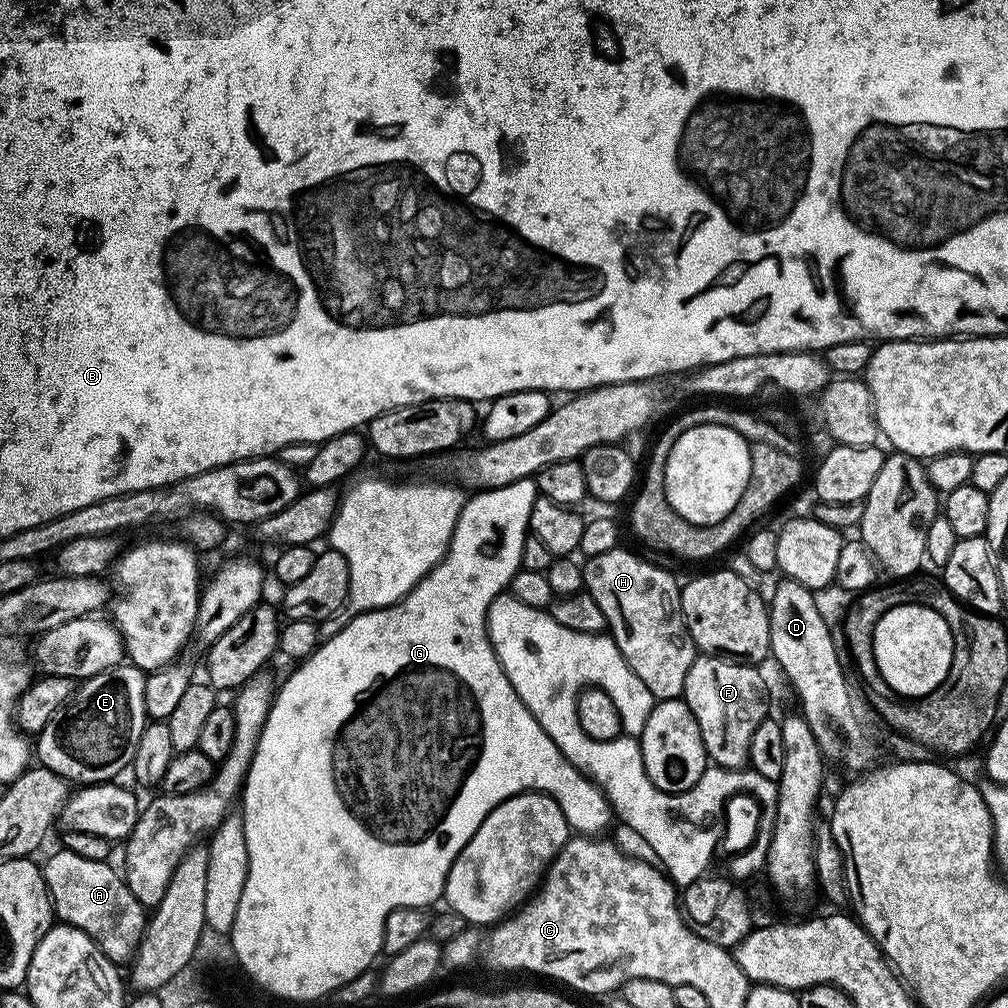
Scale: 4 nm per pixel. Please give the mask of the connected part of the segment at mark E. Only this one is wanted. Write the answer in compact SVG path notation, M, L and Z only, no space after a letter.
M121 662L102 674L94 674L88 680L81 680L72 689L72 696L52 717L50 722L34 740L34 756L43 767L63 780L76 786L106 784L117 779L120 771L127 769L138 750L138 738L142 738L144 725L149 723L146 714L145 672L131 662Z

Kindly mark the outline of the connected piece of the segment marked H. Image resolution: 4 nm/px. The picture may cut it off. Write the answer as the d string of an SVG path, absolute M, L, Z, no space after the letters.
M623 546L606 554L589 556L583 561L586 591L602 606L610 635L622 658L642 678L653 701L675 700L683 697L686 674L696 660L698 649L690 638L680 609L681 585L664 568L627 552Z

